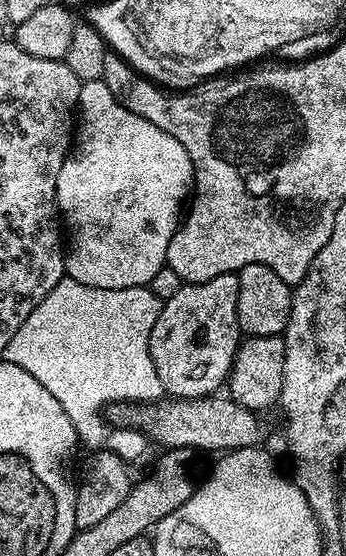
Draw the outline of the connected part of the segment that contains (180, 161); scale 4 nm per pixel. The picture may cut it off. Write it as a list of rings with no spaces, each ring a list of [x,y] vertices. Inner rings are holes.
[[[102,80],[84,81],[80,87],[80,99],[76,114],[76,140],[73,142],[72,152],[66,156],[60,167],[60,175],[56,175],[58,211],[65,228],[68,230],[68,248],[64,253],[66,276],[72,278],[76,283],[84,283],[84,287],[92,287],[93,289],[149,286],[151,281],[156,278],[156,273],[167,266],[168,243],[172,243],[172,235],[179,227],[180,218],[183,216],[184,206],[191,196],[193,184],[192,159],[188,155],[188,151],[184,151],[184,147],[180,147],[180,143],[176,143],[176,139],[172,139],[172,135],[168,135],[168,131],[160,131],[160,127],[156,127],[156,123],[148,123],[144,119],[140,119],[140,115],[132,115],[132,111],[123,107],[114,98],[112,91],[108,91],[108,87]]]

